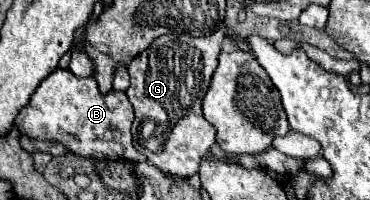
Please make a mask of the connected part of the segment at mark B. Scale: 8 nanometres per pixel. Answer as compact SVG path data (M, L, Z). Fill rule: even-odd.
M56 68L50 76L46 76L36 92L32 94L30 102L20 110L16 118L16 128L20 134L26 134L34 140L54 140L66 146L68 152L92 160L110 160L110 158L132 158L132 162L146 162L146 158L132 146L130 126L134 120L132 104L128 102L126 92L110 90L108 94L100 94L98 84L94 78L76 78L70 70Z

